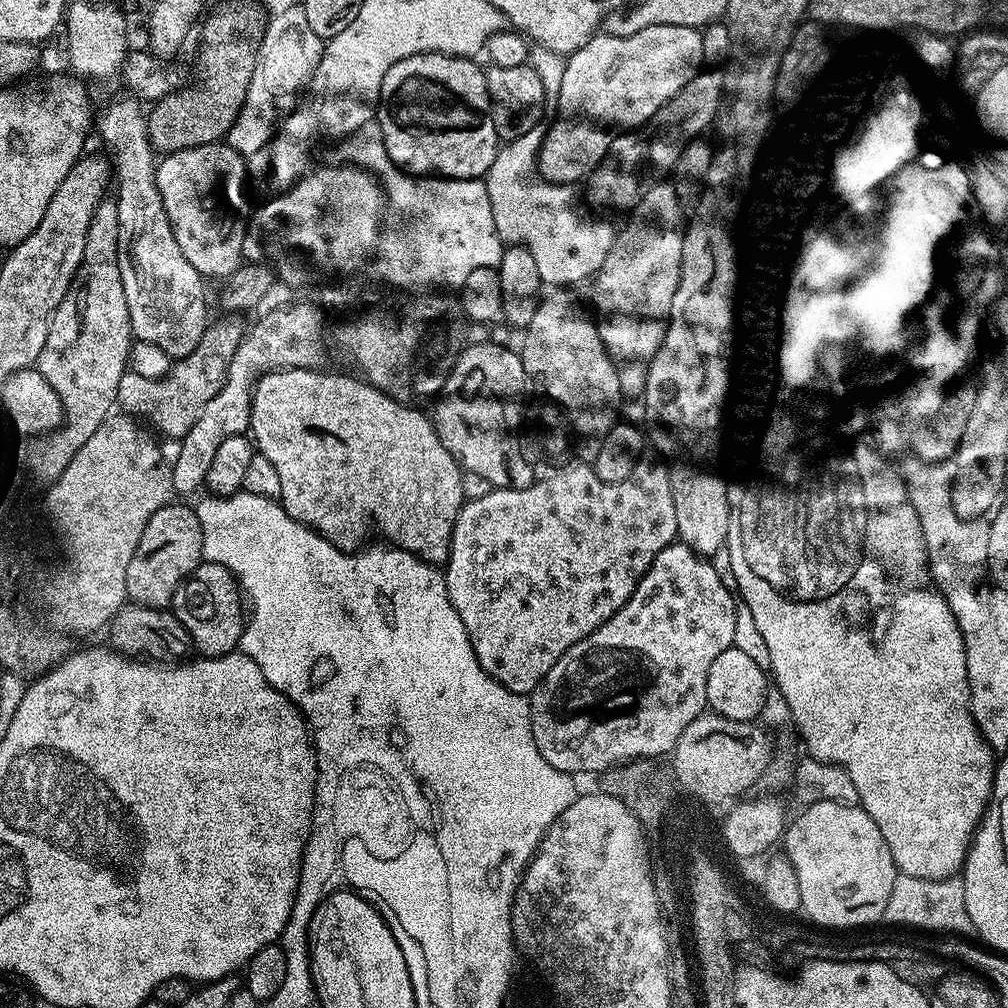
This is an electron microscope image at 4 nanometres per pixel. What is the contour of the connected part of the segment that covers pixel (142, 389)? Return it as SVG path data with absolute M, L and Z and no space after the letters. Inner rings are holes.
M228 314L223 318L225 320L220 320L217 324L209 323L198 346L194 346L188 356L179 357L162 378L142 378L142 374L126 370L122 374L122 382L118 382L116 404L119 411L145 425L153 424L164 436L183 438L190 426L194 426L198 414L202 414L206 402L210 402L210 398L222 390L230 362L244 339L246 324L240 321L243 319L236 314Z

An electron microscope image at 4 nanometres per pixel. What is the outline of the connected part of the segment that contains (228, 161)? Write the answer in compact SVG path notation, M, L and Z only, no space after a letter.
M224 142L169 152L156 165L158 194L162 194L162 206L166 206L166 218L170 218L174 239L182 254L186 254L186 262L190 262L190 266L194 266L194 270L198 270L205 278L228 276L242 263L242 242L250 219L250 207L248 208L248 200L244 197L244 180L246 181L245 157Z

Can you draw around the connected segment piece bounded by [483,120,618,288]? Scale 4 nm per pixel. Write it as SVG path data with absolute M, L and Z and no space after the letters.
M540 121L526 134L503 143L483 182L490 196L495 229L506 246L530 250L541 283L556 288L591 279L605 264L618 237L613 226L604 220L580 218L571 185L554 184L538 177L539 152L547 132L547 123Z

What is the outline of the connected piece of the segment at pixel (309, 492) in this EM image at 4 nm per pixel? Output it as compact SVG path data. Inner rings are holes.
M279 368L273 372L264 373L252 389L252 409L248 423L250 436L254 441L255 451L259 455L265 456L274 465L274 470L278 470L278 479L282 485L278 502L284 507L286 514L290 514L290 518L302 522L307 528L312 528L320 536L326 537L335 548L359 549L367 541L364 539L371 532L381 532L388 539L385 541L389 545L412 552L428 564L447 565L448 551L452 545L454 522L458 518L460 507L465 502L462 494L462 482L460 481L462 469L450 454L450 450L446 450L446 446L442 446L431 419L425 413L423 416L416 409L419 407L393 400L385 392L379 392L377 388L362 378L357 378L355 375L352 375L353 377L335 376L332 372L320 371L310 368Z

